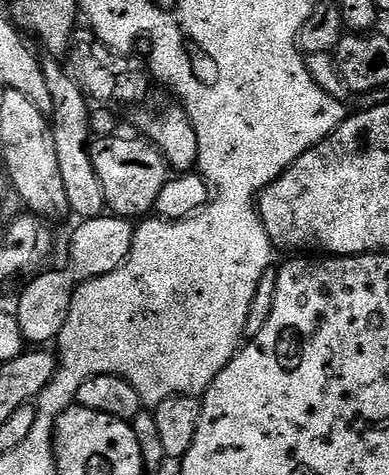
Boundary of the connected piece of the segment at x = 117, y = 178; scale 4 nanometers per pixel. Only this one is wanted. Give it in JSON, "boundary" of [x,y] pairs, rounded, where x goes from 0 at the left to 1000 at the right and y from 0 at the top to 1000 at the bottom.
{"boundary":[[[293,280],[242,291],[229,314],[254,389],[265,389],[272,438],[293,455],[339,465],[380,455],[401,438],[409,406],[440,375],[440,354],[411,314],[370,288],[350,291],[319,293],[311,280]]]}

